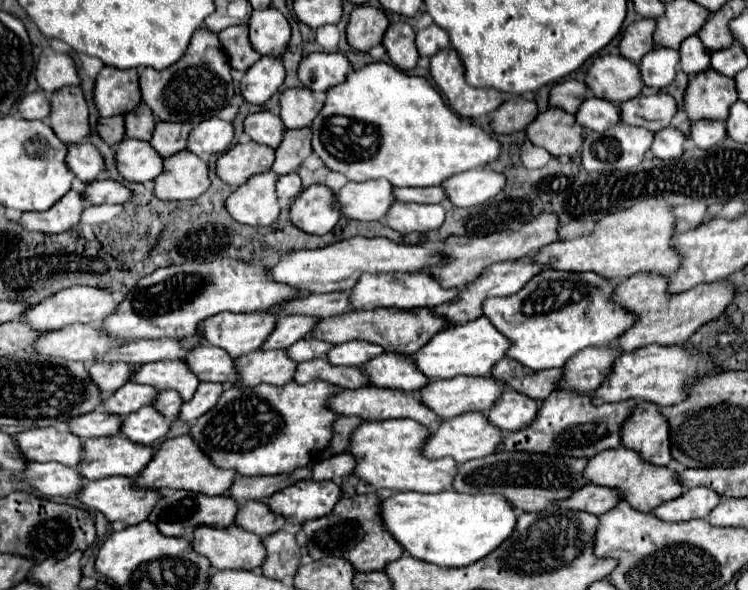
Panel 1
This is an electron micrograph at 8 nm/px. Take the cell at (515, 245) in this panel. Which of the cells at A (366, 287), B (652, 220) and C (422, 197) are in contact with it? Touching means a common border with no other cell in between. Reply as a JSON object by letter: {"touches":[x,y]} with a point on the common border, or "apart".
{"A":{"touches":[439,282]},"B":{"touches":[543,247]},"C":"apart"}

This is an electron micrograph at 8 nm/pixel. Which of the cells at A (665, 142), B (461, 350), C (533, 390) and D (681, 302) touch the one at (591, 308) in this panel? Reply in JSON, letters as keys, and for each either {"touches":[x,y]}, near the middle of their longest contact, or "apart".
{"A":"apart","B":{"touches":[498,331]},"C":{"touches":[529,367]},"D":{"touches":[624,309]}}

